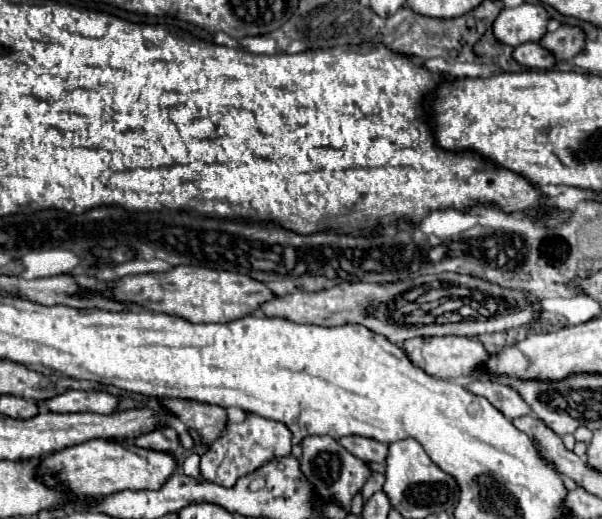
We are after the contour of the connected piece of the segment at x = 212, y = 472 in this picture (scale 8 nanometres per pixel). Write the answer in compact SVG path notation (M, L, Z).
M247 415L243 423L227 425L227 429L229 433L225 437L215 439L209 451L201 457L201 477L205 481L231 487L239 477L245 477L247 473L253 473L267 461L289 455L291 451L291 433L285 425L283 429L277 429L277 421L269 421L259 415Z

